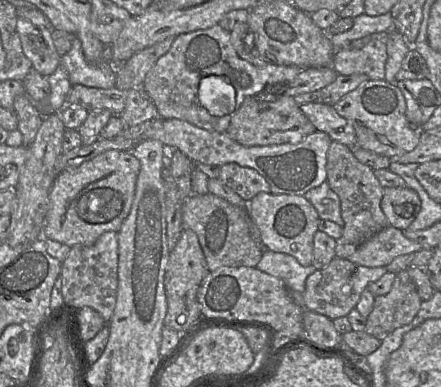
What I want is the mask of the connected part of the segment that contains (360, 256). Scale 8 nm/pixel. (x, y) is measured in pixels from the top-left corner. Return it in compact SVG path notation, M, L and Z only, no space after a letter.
M388 225L360 245L347 259L356 265L374 268L387 266L396 257L421 248L419 243L408 239L403 230Z

